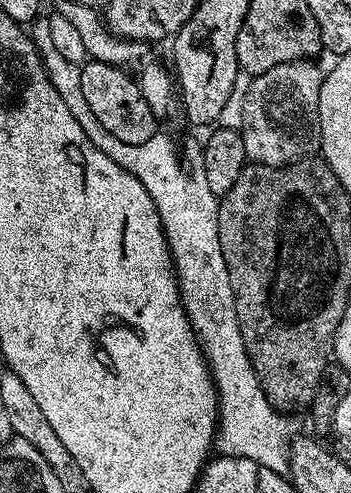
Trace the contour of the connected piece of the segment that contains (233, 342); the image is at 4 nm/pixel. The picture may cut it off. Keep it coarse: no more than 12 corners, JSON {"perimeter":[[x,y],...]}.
{"perimeter":[[48,19],[31,35],[75,122],[151,194],[217,391],[216,451],[289,471],[289,424],[243,346],[219,198],[159,130],[91,114]]}

